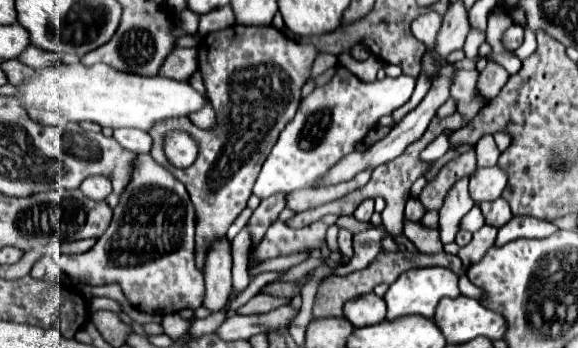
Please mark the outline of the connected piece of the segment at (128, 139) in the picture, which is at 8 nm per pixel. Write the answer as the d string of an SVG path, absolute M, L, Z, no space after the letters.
M116 129L114 139L124 149L134 151L134 153L150 153L150 149L152 149L152 137L138 129Z

